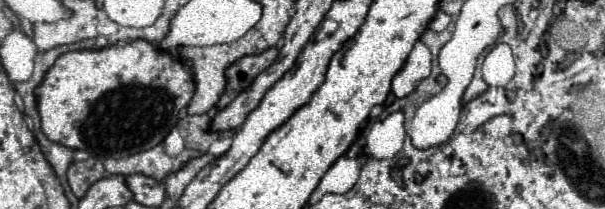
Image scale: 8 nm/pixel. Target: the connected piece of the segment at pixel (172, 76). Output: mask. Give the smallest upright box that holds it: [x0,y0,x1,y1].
[35,40,195,158]

